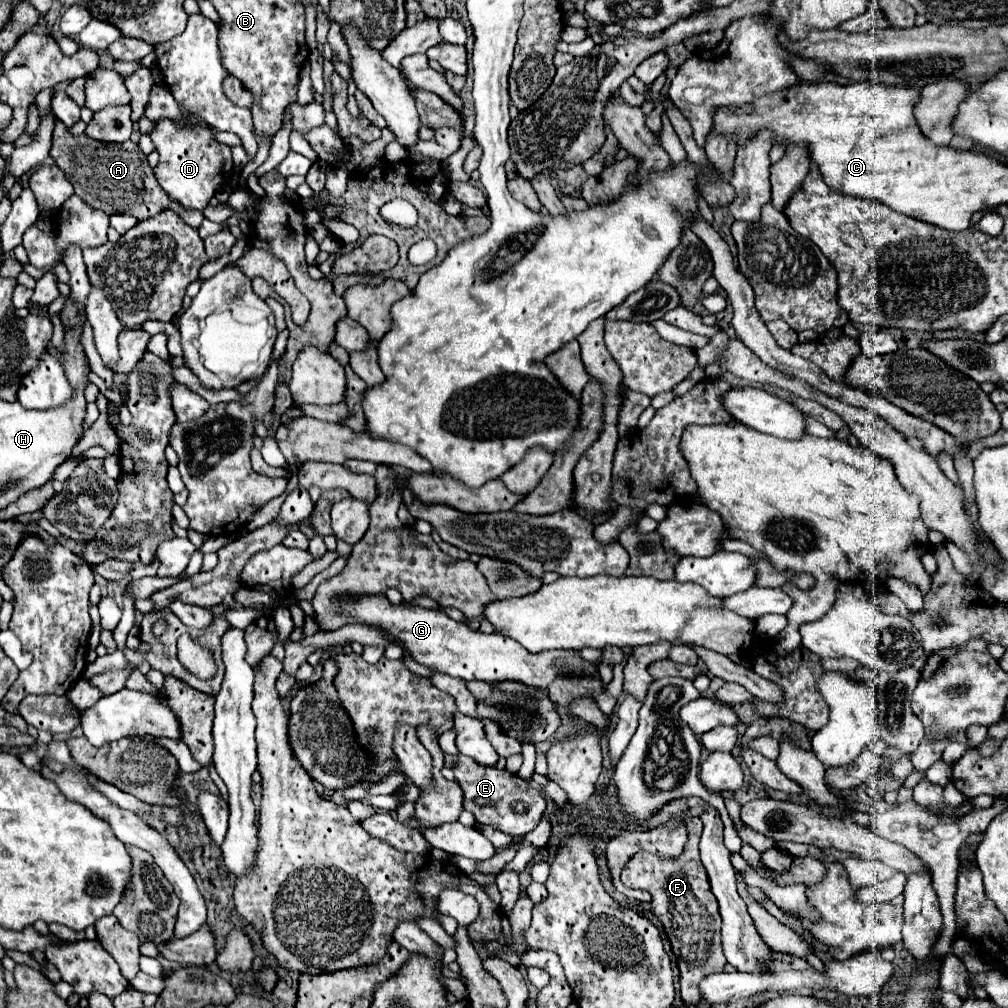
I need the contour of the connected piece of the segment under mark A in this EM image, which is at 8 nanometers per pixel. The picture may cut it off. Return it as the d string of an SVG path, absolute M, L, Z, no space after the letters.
M56 120L54 132L52 132L52 150L50 154L54 156L56 164L64 170L68 180L74 186L74 192L92 208L98 208L106 214L130 214L136 220L148 220L164 210L174 210L176 214L182 216L182 220L190 224L201 225L204 216L201 211L192 208L184 208L182 204L170 200L170 196L164 192L164 188L158 184L154 170L150 168L146 154L134 144L132 140L124 144L106 144L98 142L94 146L94 140L90 138L90 146L80 146L84 144L84 138L70 136L68 128L64 122Z

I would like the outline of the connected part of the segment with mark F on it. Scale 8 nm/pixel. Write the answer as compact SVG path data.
M692 818L690 824L686 824L686 830L688 830L688 842L678 858L638 852L622 868L620 878L624 886L640 888L652 894L650 912L662 922L672 952L676 954L682 1000L686 1004L698 1004L700 980L708 974L722 972L726 960L720 948L720 914L718 914L716 896L712 896L708 876L704 866L700 864L700 854L698 854L698 818Z

